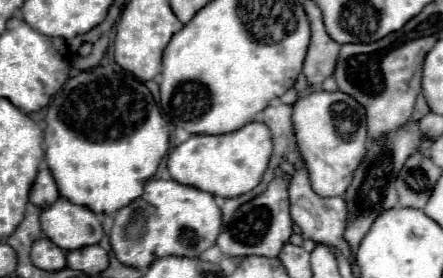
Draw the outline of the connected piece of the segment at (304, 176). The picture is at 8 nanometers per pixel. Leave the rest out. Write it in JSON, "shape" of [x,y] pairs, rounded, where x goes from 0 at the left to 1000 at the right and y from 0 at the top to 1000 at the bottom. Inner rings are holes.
{"shape":[[[673,572],[664,586],[664,629],[650,651],[650,701],[655,701],[655,781],[664,795],[664,809],[677,817],[682,845],[691,860],[704,860],[709,874],[731,874],[731,881],[754,881],[763,888],[781,924],[790,924],[790,888],[786,874],[772,860],[772,838],[781,824],[781,730],[772,709],[718,709],[704,673],[700,673],[700,637],[695,637],[695,608],[682,586],[682,572]]]}

